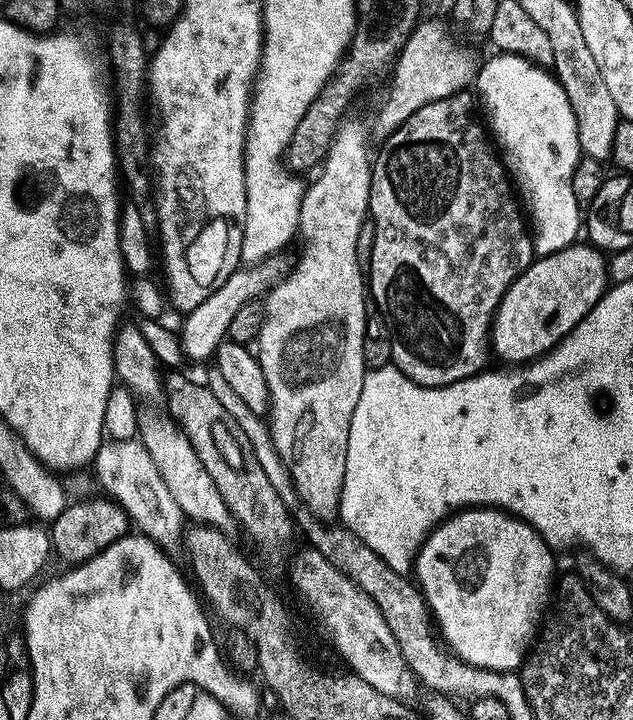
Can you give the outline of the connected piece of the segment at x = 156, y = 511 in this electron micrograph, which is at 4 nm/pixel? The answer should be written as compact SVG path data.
M105 439L97 450L94 459L96 480L105 488L107 495L119 504L129 521L136 524L141 533L159 544L165 550L179 549L186 531L186 517L182 509L170 494L169 487L162 480L162 475L154 466L150 453L139 439Z

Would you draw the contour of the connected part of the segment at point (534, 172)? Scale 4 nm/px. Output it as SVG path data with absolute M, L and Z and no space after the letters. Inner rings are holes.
M492 55L496 56L479 65L474 84L475 87L480 87L480 96L484 99L485 110L488 111L487 123L490 125L494 140L496 135L495 143L502 153L503 163L510 169L515 187L516 184L520 187L519 195L522 197L522 204L530 221L530 235L535 255L549 256L577 243L579 236L576 235L581 235L582 232L582 205L578 202L578 198L574 198L572 185L574 166L578 166L582 155L578 140L578 122L574 118L570 98L566 98L566 90L547 67L534 64L524 56Z

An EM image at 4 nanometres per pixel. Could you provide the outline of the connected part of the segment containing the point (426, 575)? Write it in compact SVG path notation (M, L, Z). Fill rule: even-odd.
M466 508L453 512L448 519L440 521L429 532L428 537L424 539L424 543L420 545L420 550L416 554L414 580L419 587L421 595L424 596L431 619L442 637L443 643L461 661L474 667L488 668L490 671L516 672L523 665L530 649L533 647L534 641L538 636L538 629L542 624L542 617L545 615L546 609L554 596L554 577L557 572L556 560L552 556L555 556L553 549L549 548L547 542L539 536L532 525L520 519L520 517L513 516L511 512L506 512L502 508Z

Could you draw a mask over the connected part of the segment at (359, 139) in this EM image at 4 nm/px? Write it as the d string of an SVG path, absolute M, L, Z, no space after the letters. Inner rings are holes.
M352 119L341 123L336 139L328 147L328 155L315 173L316 181L304 189L298 225L300 257L292 273L288 272L268 289L262 304L264 321L258 337L258 359L264 375L266 404L270 412L272 408L272 417L268 416L266 420L269 434L278 454L284 459L298 495L316 516L327 522L340 511L350 422L354 418L354 406L358 406L358 397L362 394L366 371L364 331L370 315L362 252L360 256L360 231L364 228L364 220L366 224L369 219L368 199L372 185L370 152L368 156L370 132L365 122Z

